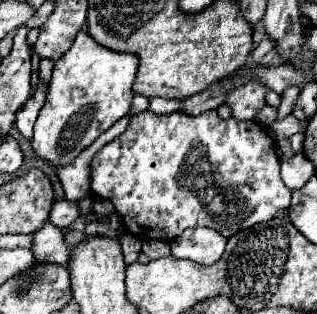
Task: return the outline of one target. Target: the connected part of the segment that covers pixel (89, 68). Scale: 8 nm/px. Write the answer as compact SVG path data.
M81 30L71 48L53 66L47 102L35 122L35 154L53 166L73 162L81 150L85 150L99 134L103 134L131 110L137 68L137 54L113 52L93 42L93 38Z

